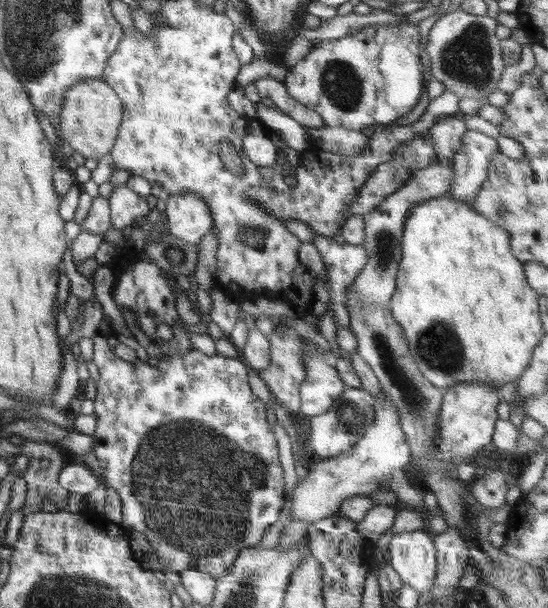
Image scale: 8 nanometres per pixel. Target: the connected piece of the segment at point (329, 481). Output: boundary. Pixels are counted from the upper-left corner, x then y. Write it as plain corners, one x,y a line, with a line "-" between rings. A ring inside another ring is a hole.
381,390
381,396
375,398
375,419
366,429
364,436
348,452
327,459
314,458
309,455
308,474
303,479
298,478
290,500
291,522
312,524
323,518
340,514
341,504
356,495
368,495
373,492
393,490
397,499
409,504
414,510
428,518
428,528
432,535
438,535
447,529
443,514
432,514
422,501
421,490
411,486
405,473
405,468
411,458
411,452
400,426
399,414
393,402
386,398

